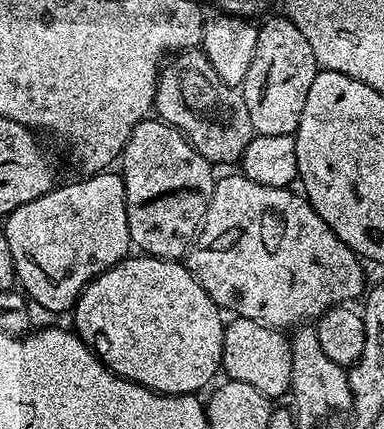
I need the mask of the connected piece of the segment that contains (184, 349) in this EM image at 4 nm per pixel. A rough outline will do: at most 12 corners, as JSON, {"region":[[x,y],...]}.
{"region":[[185,262],[95,275],[73,330],[122,379],[193,395],[223,312]]}

